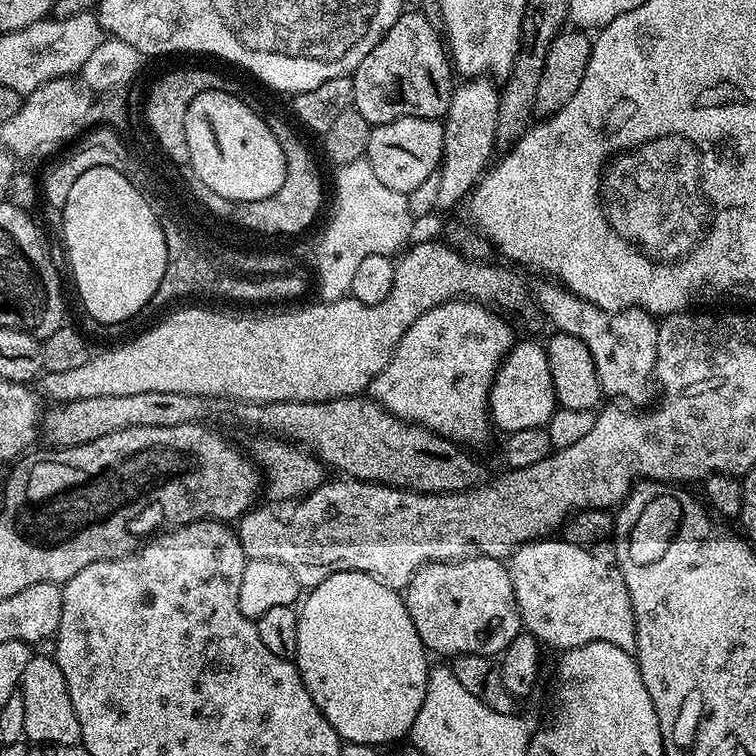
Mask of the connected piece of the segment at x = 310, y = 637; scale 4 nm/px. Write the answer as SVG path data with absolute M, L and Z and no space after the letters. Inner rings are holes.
M339 572L318 582L303 597L298 611L298 650L294 663L310 698L314 698L314 706L322 710L341 741L381 746L403 736L405 739L412 731L414 718L418 718L418 710L422 710L422 698L426 698L430 653L422 638L418 638L414 622L410 622L403 595L365 572Z

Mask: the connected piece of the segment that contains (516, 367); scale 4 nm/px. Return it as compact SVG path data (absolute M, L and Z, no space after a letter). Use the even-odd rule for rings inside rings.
M524 340L513 343L512 349L505 354L500 361L500 369L491 388L488 389L488 414L493 425L501 428L501 433L507 434L518 430L530 430L531 428L543 428L548 420L558 409L556 395L554 394L554 382L550 378L550 362L543 343L535 344L532 340Z

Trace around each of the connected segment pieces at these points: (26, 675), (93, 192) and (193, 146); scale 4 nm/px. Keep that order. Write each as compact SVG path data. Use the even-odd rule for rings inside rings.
M32 654L22 672L18 690L26 706L25 737L36 746L55 746L58 744L80 744L78 714L74 714L74 702L70 702L70 690L62 670L51 655Z
M98 166L82 174L71 187L62 209L64 244L68 247L68 264L76 279L76 292L89 318L100 324L120 324L138 315L143 308L147 309L168 265L168 247L163 228L148 204L147 195L116 168Z
M210 90L198 94L198 98L190 102L190 110L186 110L186 146L190 146L189 162L194 168L194 173L214 190L214 194L222 194L222 198L236 202L265 200L282 186L286 178L286 158L282 154L278 138L270 130L268 120L260 117L246 101L239 100L236 95L235 91Z

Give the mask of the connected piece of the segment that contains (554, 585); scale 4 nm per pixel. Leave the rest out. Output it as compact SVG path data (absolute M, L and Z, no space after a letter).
M562 538L530 540L513 551L506 560L510 582L519 607L521 625L543 645L564 651L590 642L609 642L620 649L633 651L636 647L633 607L629 590L620 568L592 554L585 545L566 542Z

